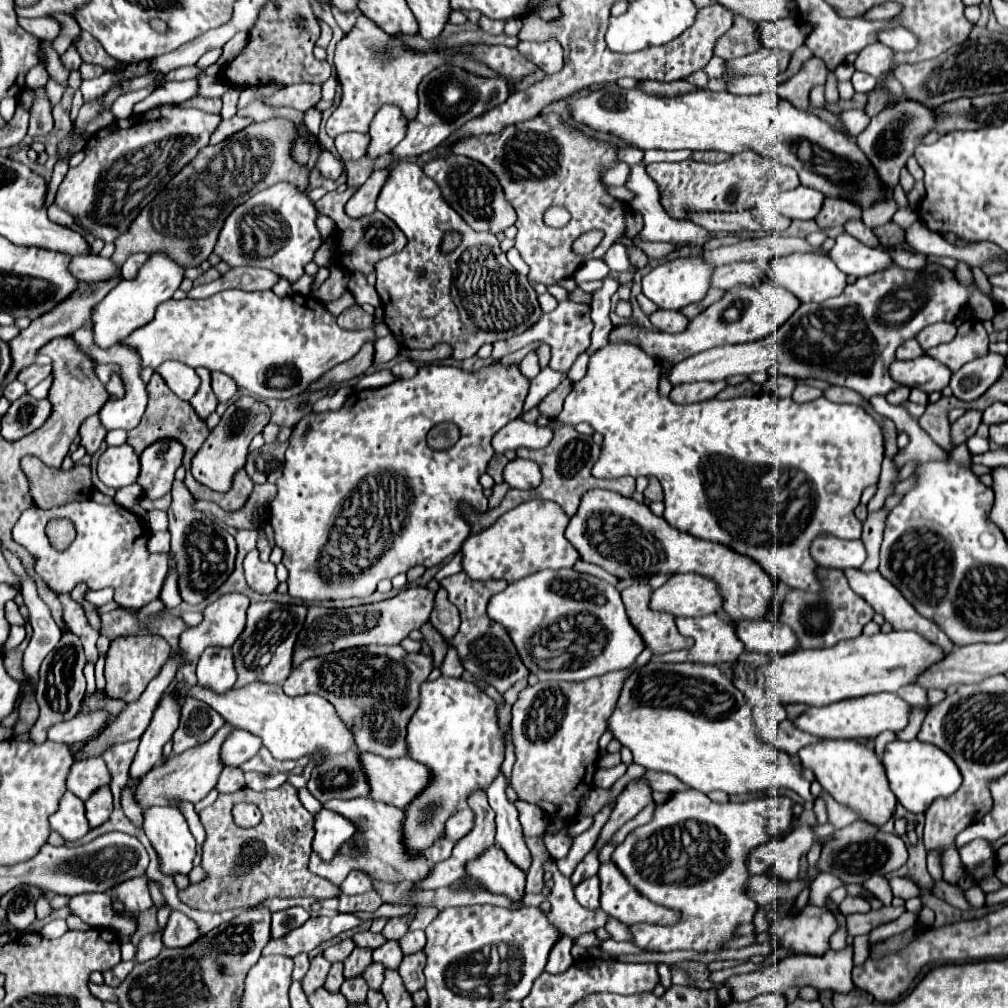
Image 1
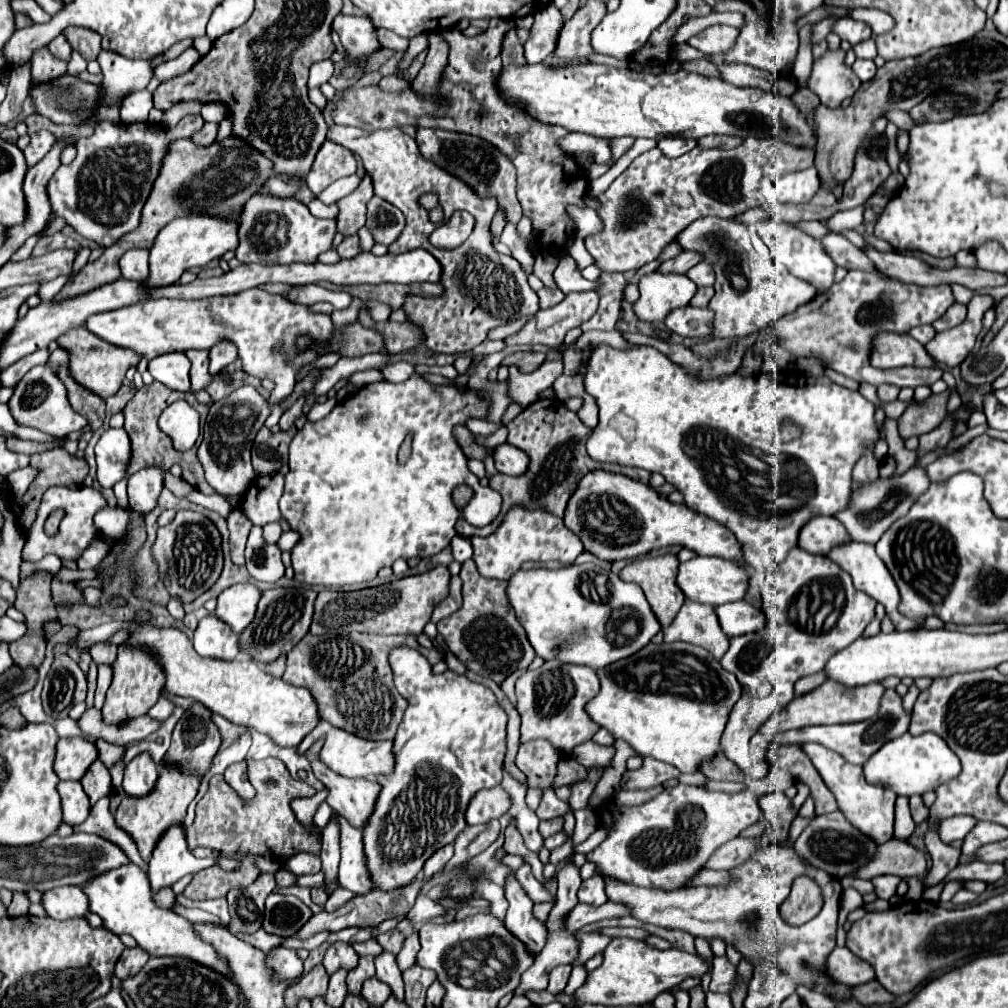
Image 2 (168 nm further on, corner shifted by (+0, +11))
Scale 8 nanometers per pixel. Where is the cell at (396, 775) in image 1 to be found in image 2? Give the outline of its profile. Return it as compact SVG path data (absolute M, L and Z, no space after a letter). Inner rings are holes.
M321 720L305 738L303 742L297 746L299 754L307 754L307 750L317 742L323 742L323 748L319 752L319 760L329 766L331 770L335 770L341 776L349 776L349 778L373 778L377 774L389 774L393 770L393 758L391 758L391 742L373 742L373 740L365 740L359 736L353 736L341 728L331 726L329 722Z

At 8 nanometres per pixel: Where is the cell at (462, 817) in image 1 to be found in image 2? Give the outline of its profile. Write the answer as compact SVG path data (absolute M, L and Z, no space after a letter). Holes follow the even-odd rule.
M495 786L491 790L479 790L469 802L467 824L487 824L489 820L497 820L503 814L507 814L509 808L511 798L501 786Z

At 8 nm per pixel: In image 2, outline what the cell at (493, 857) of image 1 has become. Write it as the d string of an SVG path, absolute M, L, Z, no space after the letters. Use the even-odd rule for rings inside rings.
M509 876L505 896L509 900L509 910L505 918L507 930L525 944L531 956L537 956L547 942L547 928L543 922L535 920L531 912L533 902L531 898L527 898L527 894L523 894L523 888L519 886L519 882L515 882L515 876Z

